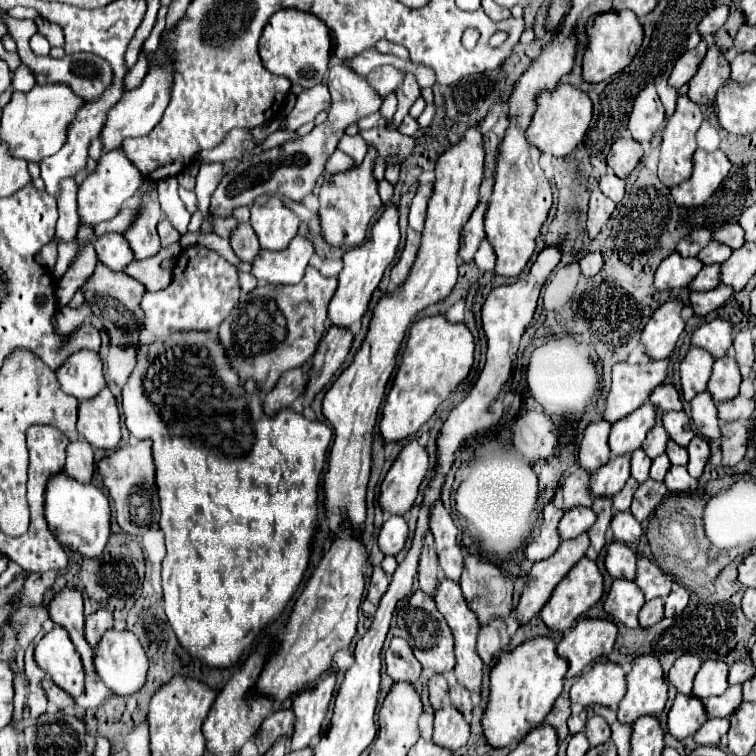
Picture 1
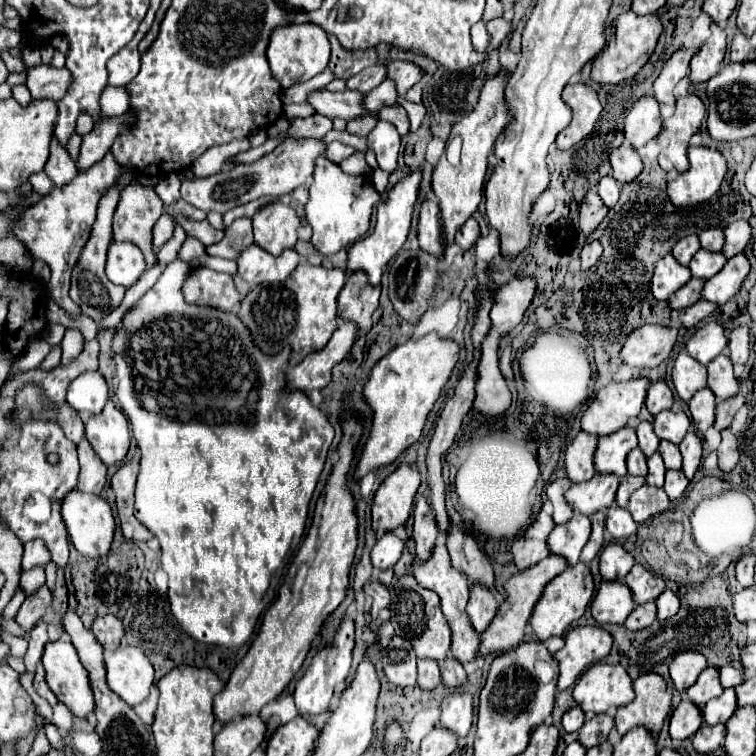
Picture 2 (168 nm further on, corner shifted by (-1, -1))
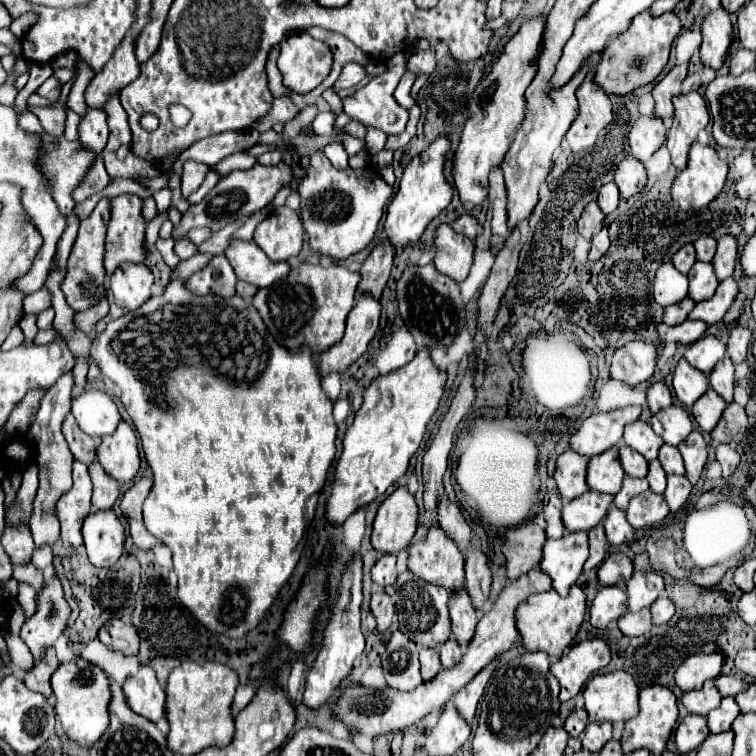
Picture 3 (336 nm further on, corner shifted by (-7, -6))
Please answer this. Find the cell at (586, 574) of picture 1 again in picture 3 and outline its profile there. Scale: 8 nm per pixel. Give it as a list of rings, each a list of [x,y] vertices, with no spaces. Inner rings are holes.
[[[577,585],[571,587],[567,597],[559,597],[555,591],[531,595],[515,611],[515,615],[517,615],[515,623],[519,627],[521,645],[527,651],[545,651],[553,661],[559,659],[563,655],[563,649],[569,647],[571,641],[575,639],[579,625],[585,617],[585,611],[587,611],[585,593]]]

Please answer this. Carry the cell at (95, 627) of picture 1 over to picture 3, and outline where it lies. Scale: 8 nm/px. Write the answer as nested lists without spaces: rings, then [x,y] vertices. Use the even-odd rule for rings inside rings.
[[[111,619],[99,629],[99,641],[119,653],[125,655],[137,655],[139,651],[139,635],[137,629],[131,623],[125,623],[121,619]]]

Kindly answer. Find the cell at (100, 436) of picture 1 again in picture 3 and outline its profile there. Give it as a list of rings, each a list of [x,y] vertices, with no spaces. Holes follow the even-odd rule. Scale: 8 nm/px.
[[[121,421],[117,431],[113,435],[107,435],[101,439],[97,447],[97,459],[119,483],[129,483],[139,471],[141,457],[139,457],[139,445],[133,429]]]

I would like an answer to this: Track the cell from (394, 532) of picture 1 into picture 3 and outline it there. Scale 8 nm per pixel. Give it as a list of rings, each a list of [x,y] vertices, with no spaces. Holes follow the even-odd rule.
[[[381,555],[379,561],[375,563],[375,567],[371,569],[371,579],[373,583],[385,587],[385,585],[393,585],[395,577],[397,577],[397,569],[395,569],[395,555]]]

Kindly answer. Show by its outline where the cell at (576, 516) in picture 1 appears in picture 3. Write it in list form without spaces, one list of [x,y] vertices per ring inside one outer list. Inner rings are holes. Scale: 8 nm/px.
[[[583,531],[545,541],[539,567],[551,577],[551,585],[561,597],[565,597],[569,587],[577,581],[587,553],[587,533]]]

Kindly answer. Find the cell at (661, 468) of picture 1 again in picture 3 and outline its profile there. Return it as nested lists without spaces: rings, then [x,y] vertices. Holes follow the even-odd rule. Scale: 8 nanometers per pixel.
[[[653,459],[649,461],[649,473],[647,473],[647,481],[649,481],[649,487],[651,491],[655,493],[663,493],[665,491],[665,471],[659,463],[659,459]]]

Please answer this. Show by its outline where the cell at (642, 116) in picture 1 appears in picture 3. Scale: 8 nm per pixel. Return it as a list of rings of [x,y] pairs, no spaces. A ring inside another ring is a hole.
[[[655,115],[639,117],[629,131],[629,147],[633,157],[647,161],[665,143],[665,125]]]

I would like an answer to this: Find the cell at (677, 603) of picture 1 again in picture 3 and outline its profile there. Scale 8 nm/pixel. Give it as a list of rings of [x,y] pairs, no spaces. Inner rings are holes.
[[[661,595],[653,605],[651,605],[651,619],[653,619],[653,625],[661,625],[661,623],[667,623],[675,613],[675,605],[673,601],[667,597],[667,595]]]

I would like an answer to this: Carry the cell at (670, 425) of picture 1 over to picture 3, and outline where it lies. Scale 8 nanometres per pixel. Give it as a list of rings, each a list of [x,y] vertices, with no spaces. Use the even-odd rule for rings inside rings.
[[[671,405],[651,417],[653,431],[669,445],[679,445],[693,429],[687,411],[679,405]]]

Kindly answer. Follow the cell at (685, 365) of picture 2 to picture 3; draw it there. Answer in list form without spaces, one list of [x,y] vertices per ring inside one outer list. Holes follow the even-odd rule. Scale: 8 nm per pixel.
[[[679,359],[673,373],[673,389],[677,399],[685,407],[691,407],[709,389],[709,377],[699,369],[691,367],[685,359]]]

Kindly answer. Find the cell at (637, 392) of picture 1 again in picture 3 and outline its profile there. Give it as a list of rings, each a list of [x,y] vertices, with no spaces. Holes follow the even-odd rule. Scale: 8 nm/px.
[[[639,405],[615,409],[605,415],[603,413],[591,415],[583,421],[577,433],[569,439],[569,447],[583,457],[595,457],[619,445],[623,439],[623,427],[627,423],[635,423],[639,415],[641,415]]]

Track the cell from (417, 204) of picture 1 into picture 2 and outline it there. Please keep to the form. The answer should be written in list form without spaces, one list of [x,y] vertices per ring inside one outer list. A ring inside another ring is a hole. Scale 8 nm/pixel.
[[[429,196],[421,202],[419,222],[417,222],[417,238],[419,246],[437,258],[443,256],[443,242],[441,242],[441,224],[439,224],[439,206],[437,198]]]

